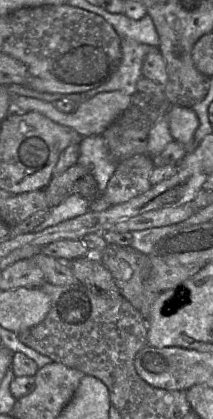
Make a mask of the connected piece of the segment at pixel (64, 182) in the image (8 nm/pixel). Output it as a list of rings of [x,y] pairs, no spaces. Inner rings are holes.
[[[74,165],[53,176],[43,191],[51,208],[72,195],[79,195],[90,202],[100,195],[92,170],[81,165]]]

